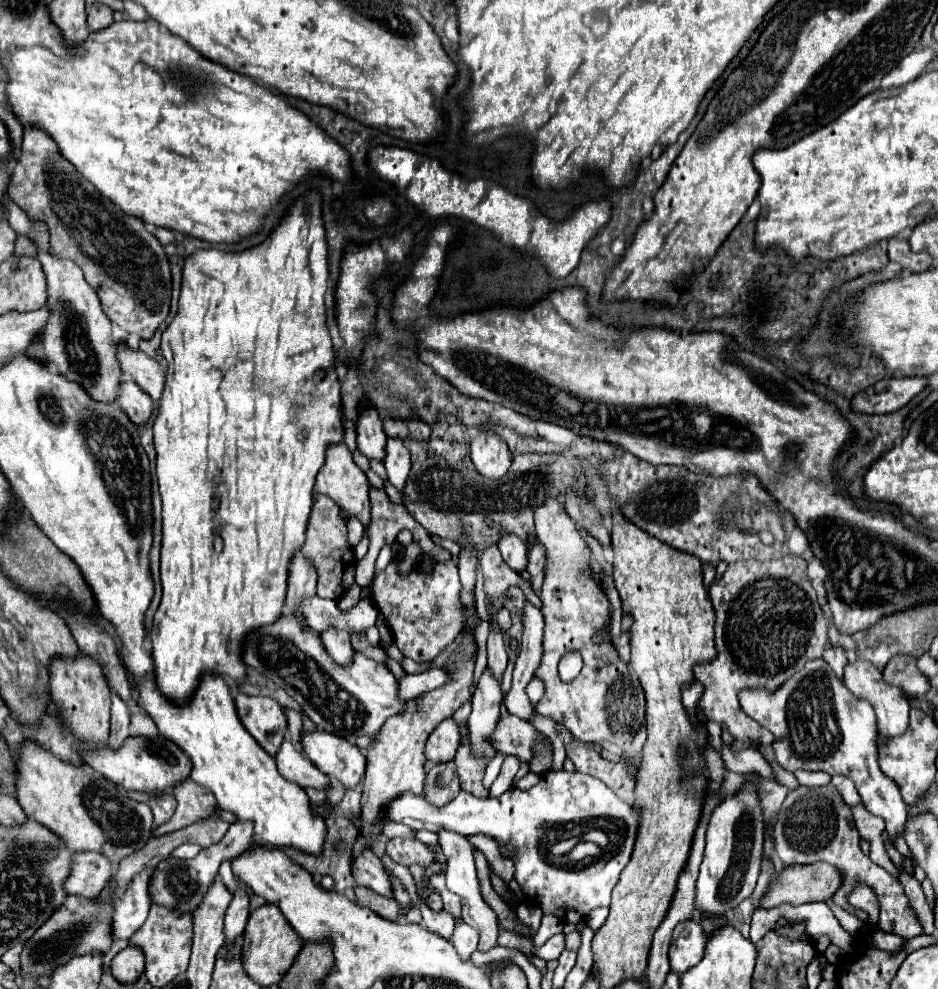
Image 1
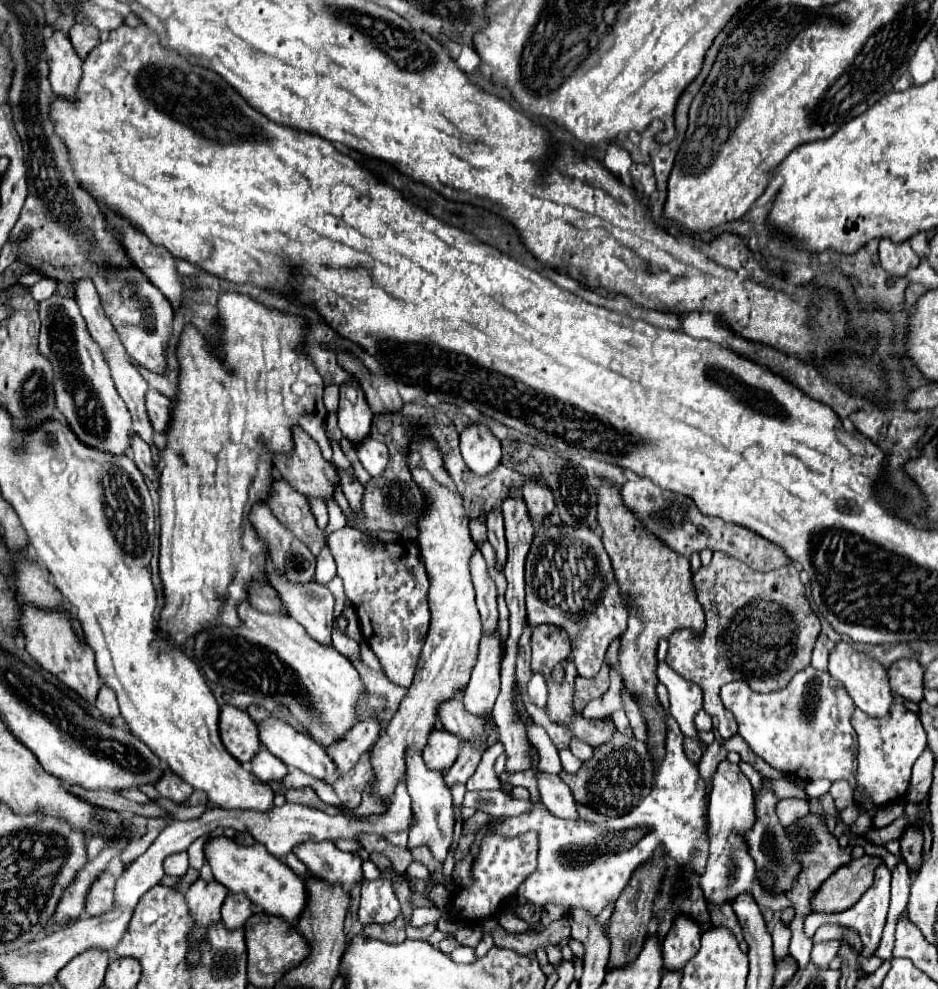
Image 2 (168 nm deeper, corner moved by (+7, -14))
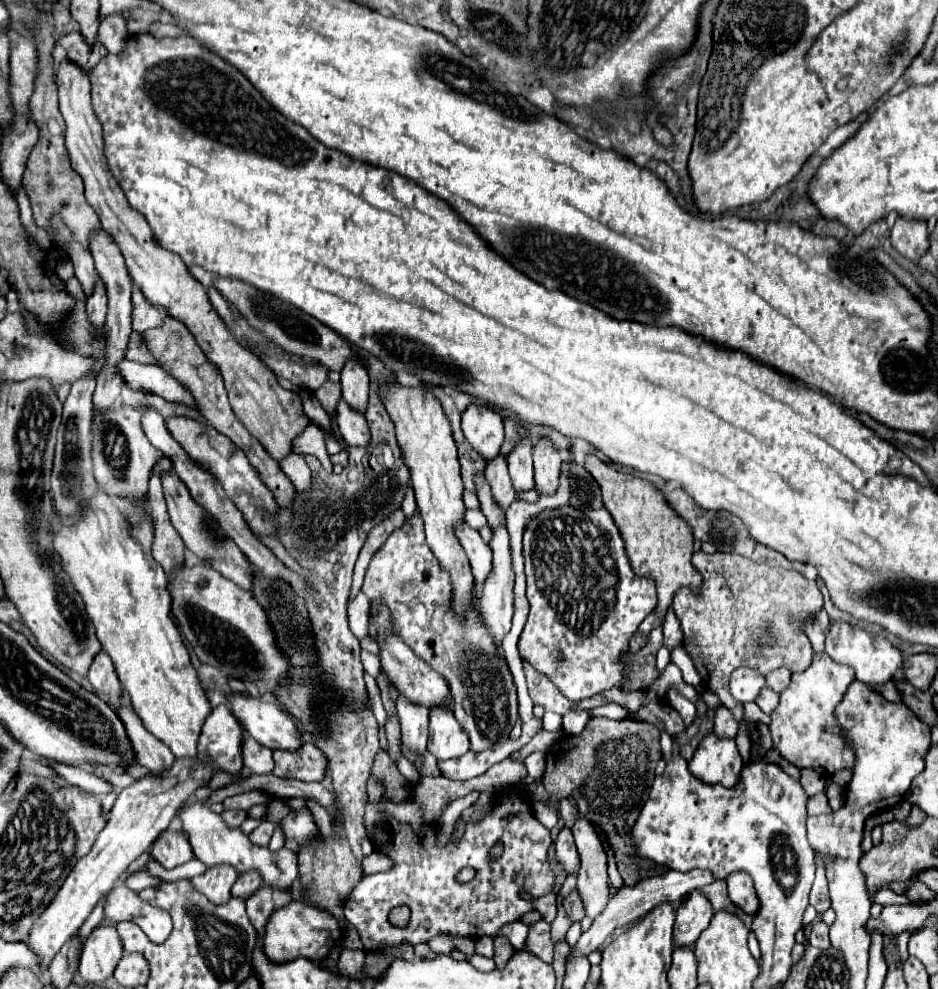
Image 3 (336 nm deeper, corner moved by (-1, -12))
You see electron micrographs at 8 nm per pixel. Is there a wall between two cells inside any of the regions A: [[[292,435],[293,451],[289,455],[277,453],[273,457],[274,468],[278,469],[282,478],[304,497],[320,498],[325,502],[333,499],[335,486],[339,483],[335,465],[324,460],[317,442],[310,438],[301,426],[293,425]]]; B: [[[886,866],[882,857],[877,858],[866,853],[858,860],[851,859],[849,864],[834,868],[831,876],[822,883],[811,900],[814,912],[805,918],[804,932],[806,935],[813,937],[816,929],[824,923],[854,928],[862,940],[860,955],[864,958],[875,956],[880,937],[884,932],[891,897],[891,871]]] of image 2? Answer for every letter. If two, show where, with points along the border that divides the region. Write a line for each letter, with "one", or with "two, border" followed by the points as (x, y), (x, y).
A: one
B: two, border (882, 862), (874, 871), (870, 887), (850, 907), (837, 912), (814, 912)

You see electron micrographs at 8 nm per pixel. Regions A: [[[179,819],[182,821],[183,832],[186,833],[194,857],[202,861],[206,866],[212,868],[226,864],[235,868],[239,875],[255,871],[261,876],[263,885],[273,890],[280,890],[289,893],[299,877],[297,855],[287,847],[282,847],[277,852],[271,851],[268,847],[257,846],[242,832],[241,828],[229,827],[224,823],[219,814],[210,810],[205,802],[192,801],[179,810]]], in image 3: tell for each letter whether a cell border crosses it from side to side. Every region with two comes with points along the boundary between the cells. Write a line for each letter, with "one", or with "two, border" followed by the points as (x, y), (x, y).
A: one

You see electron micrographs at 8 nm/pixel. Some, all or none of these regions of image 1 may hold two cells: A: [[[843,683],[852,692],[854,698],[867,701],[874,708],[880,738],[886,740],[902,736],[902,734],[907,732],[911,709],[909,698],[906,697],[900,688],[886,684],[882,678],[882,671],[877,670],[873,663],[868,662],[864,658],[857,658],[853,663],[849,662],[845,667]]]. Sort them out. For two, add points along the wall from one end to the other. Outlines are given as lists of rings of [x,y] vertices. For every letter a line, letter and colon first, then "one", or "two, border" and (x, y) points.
A: one

